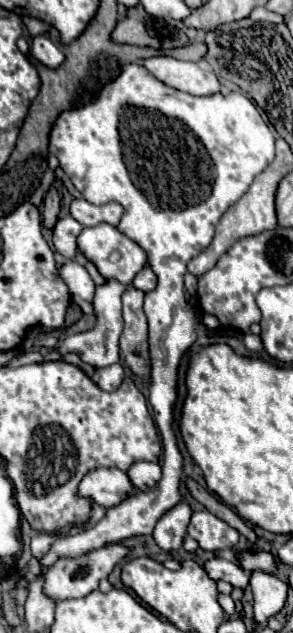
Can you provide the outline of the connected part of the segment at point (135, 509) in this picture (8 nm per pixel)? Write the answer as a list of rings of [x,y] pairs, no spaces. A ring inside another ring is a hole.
[[[132,64],[120,68],[120,76],[104,84],[104,88],[100,88],[100,92],[88,104],[64,110],[56,118],[50,132],[48,150],[58,158],[62,170],[68,174],[74,188],[82,194],[84,200],[92,204],[118,202],[124,206],[124,216],[118,224],[118,230],[138,242],[148,252],[148,264],[158,276],[156,290],[148,292],[144,298],[144,314],[150,324],[150,404],[154,408],[154,420],[160,428],[164,442],[164,462],[162,480],[152,492],[134,492],[122,504],[108,508],[106,516],[92,528],[74,536],[56,538],[50,550],[42,554],[42,558],[32,558],[28,562],[26,572],[20,574],[16,582],[16,588],[28,588],[36,578],[44,576],[48,568],[52,568],[52,564],[56,564],[56,560],[60,558],[80,558],[106,544],[120,542],[130,536],[152,534],[158,518],[180,502],[178,484],[182,476],[182,454],[176,446],[176,436],[172,432],[172,410],[176,402],[176,372],[180,358],[196,340],[196,326],[192,316],[186,312],[184,298],[186,264],[212,242],[214,228],[220,216],[248,190],[252,180],[274,160],[274,144],[276,140],[268,124],[260,116],[254,102],[248,100],[242,92],[192,96],[164,86],[154,76],[150,76],[144,66]]]

